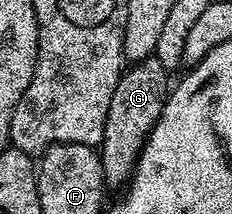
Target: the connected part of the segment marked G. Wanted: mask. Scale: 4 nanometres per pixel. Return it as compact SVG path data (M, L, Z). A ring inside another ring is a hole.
M156 56L143 61L133 62L123 72L116 83L116 91L112 91L112 103L108 103L108 119L104 123L104 139L100 146L102 158L102 180L107 186L125 186L134 176L134 168L138 165L138 157L146 145L152 127L162 118L166 106L169 81L168 71Z

